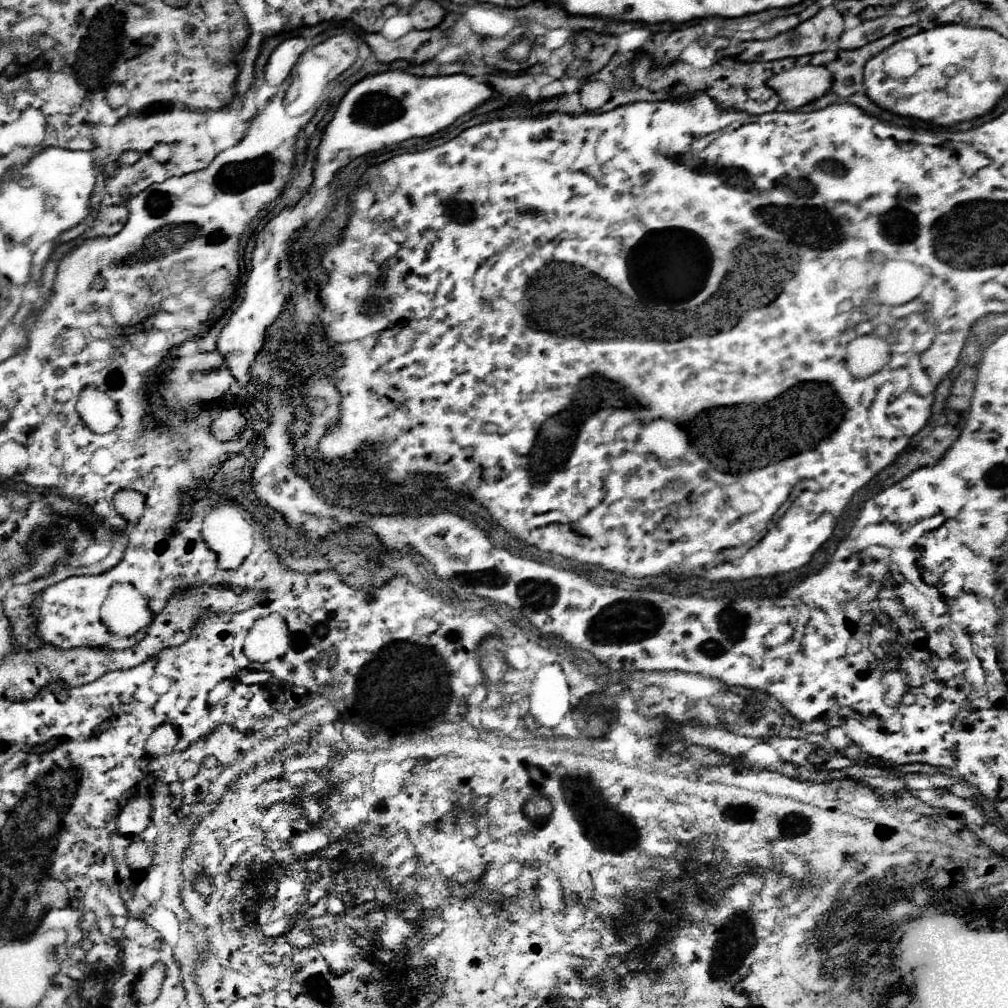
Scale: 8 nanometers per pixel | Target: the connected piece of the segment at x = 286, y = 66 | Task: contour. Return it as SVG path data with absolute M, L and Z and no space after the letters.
M291 36L285 38L269 56L263 72L265 72L265 82L269 86L279 86L291 72L293 64L297 58L307 50L307 40L303 36Z

